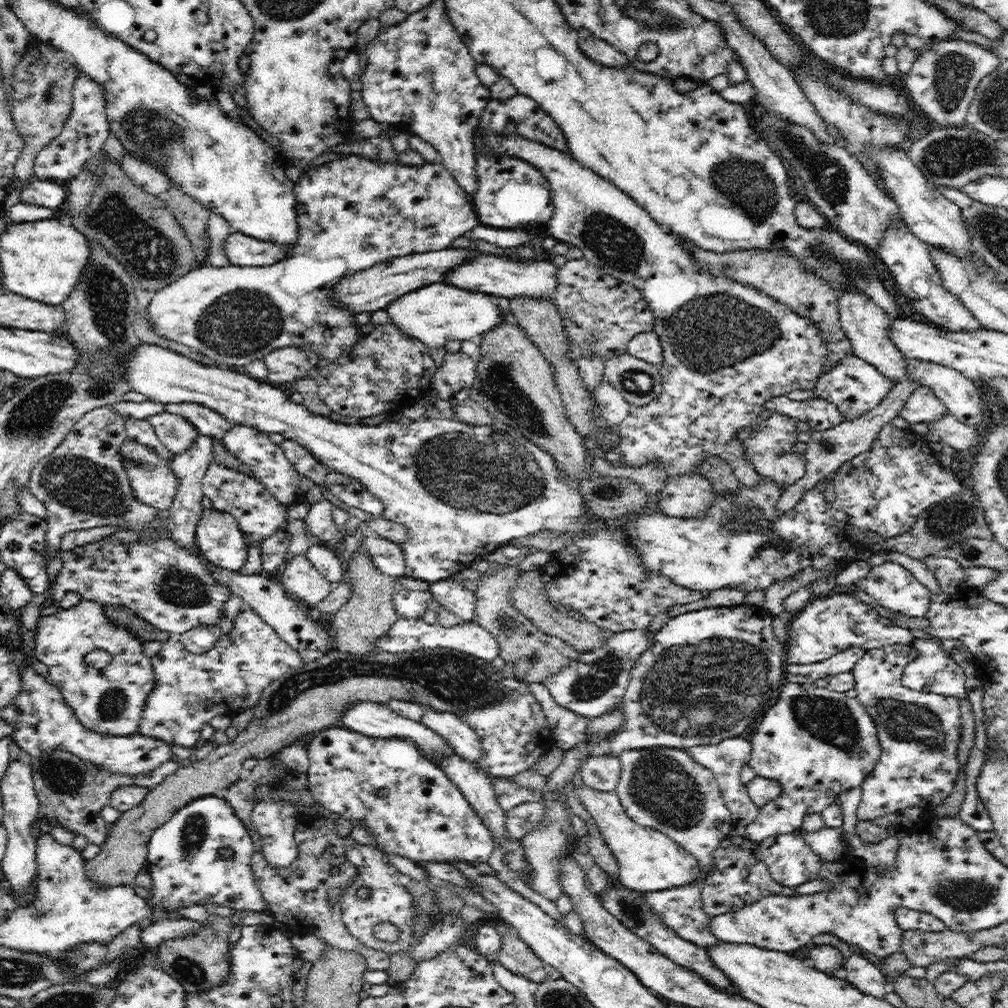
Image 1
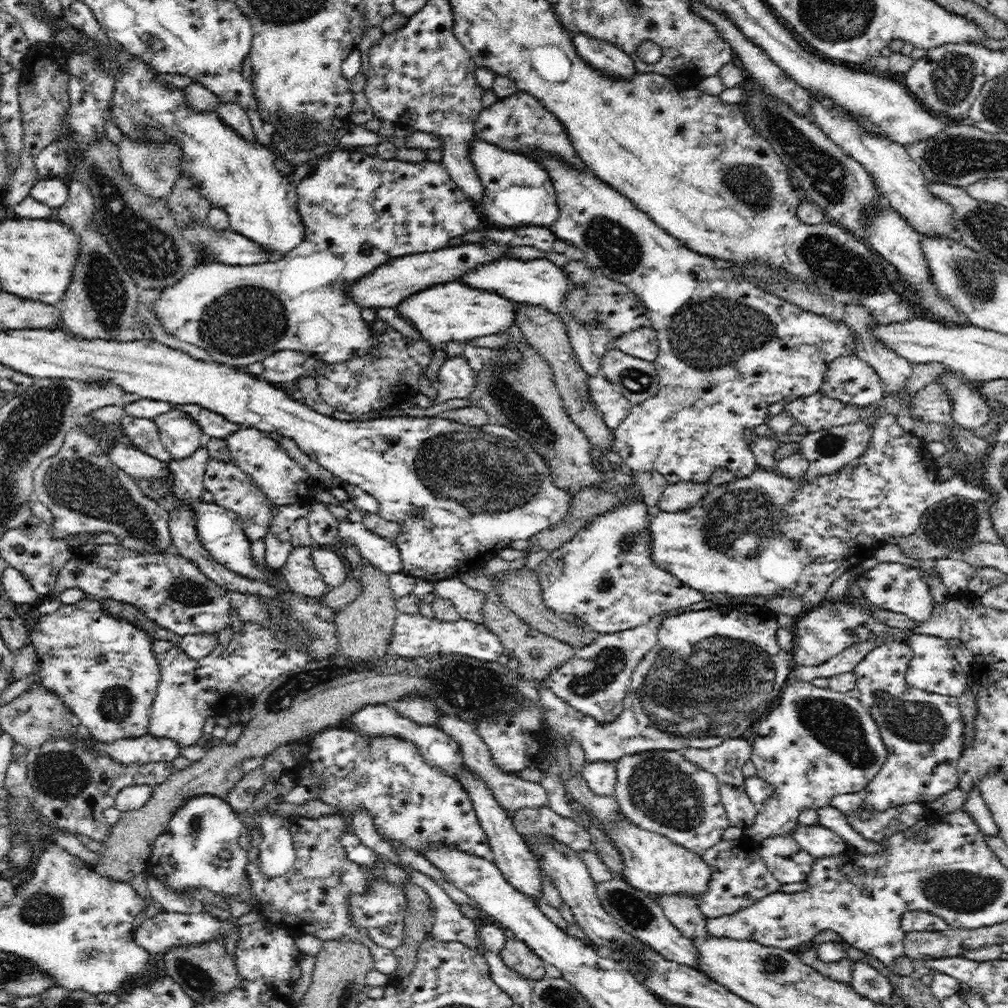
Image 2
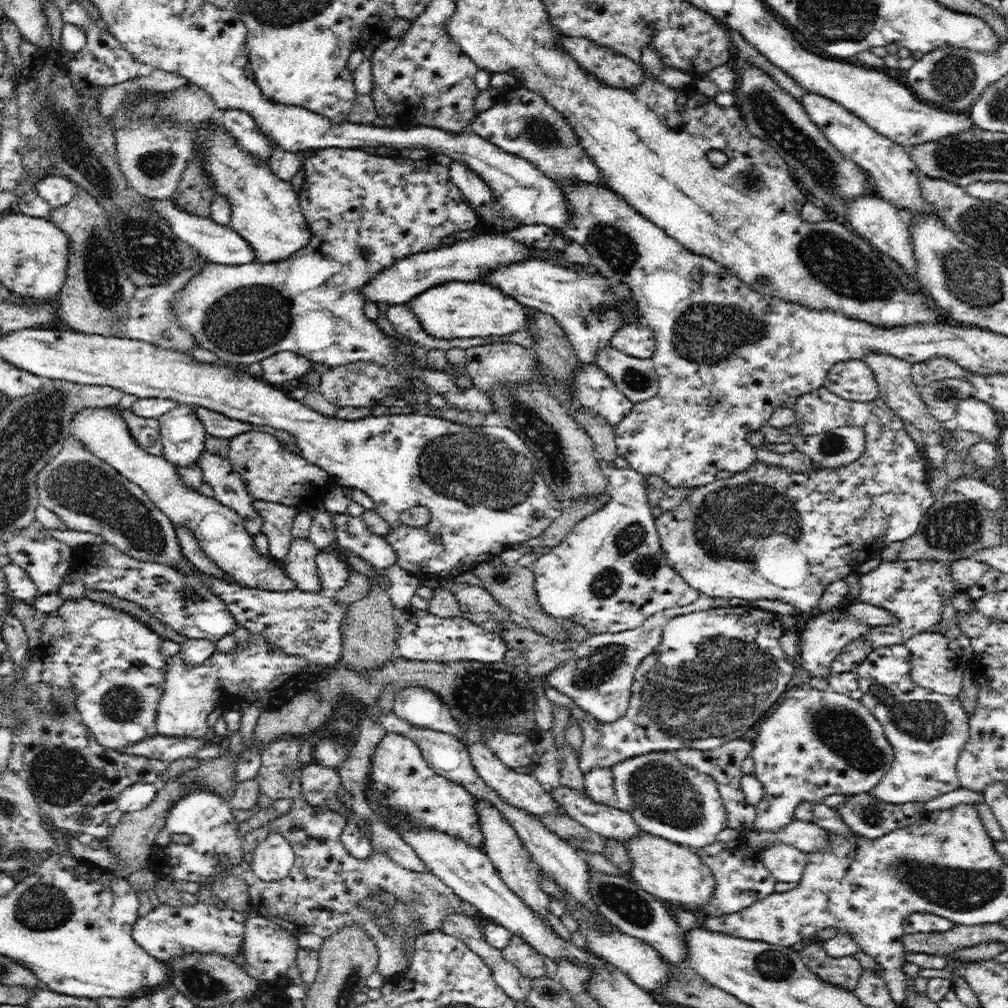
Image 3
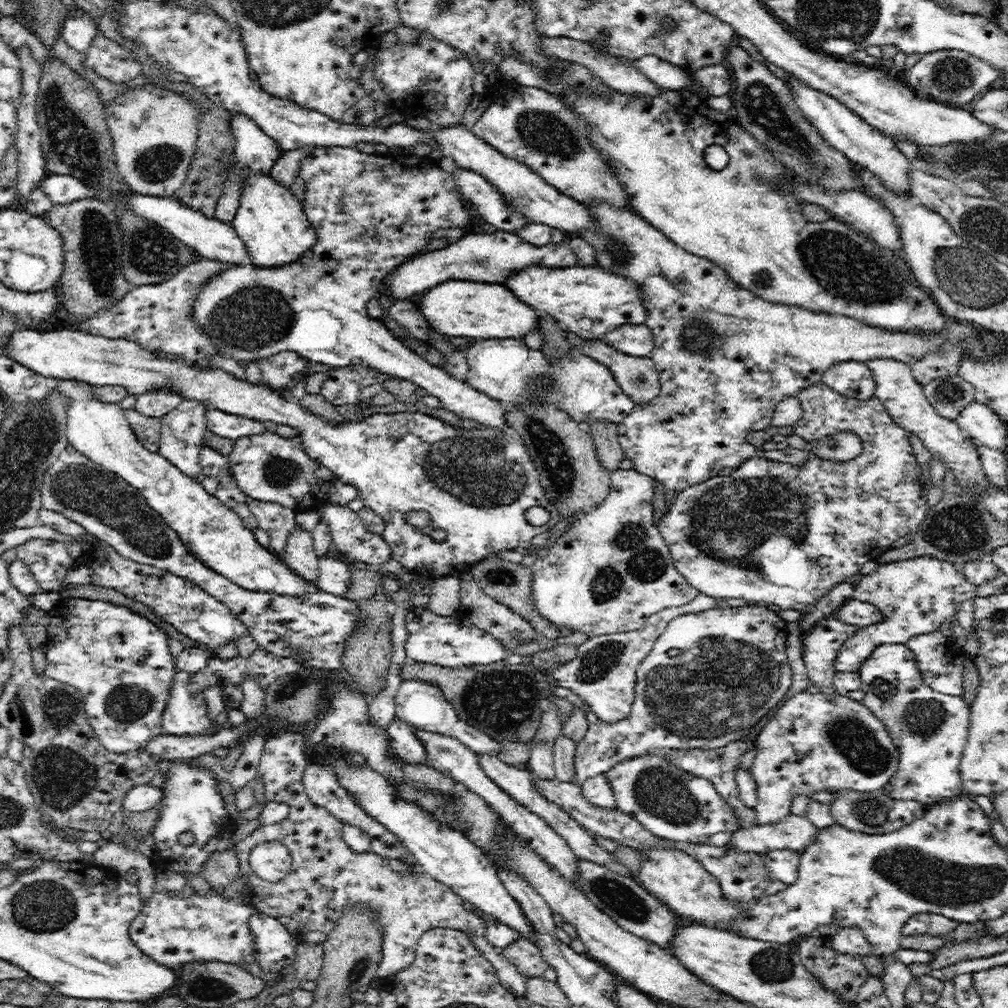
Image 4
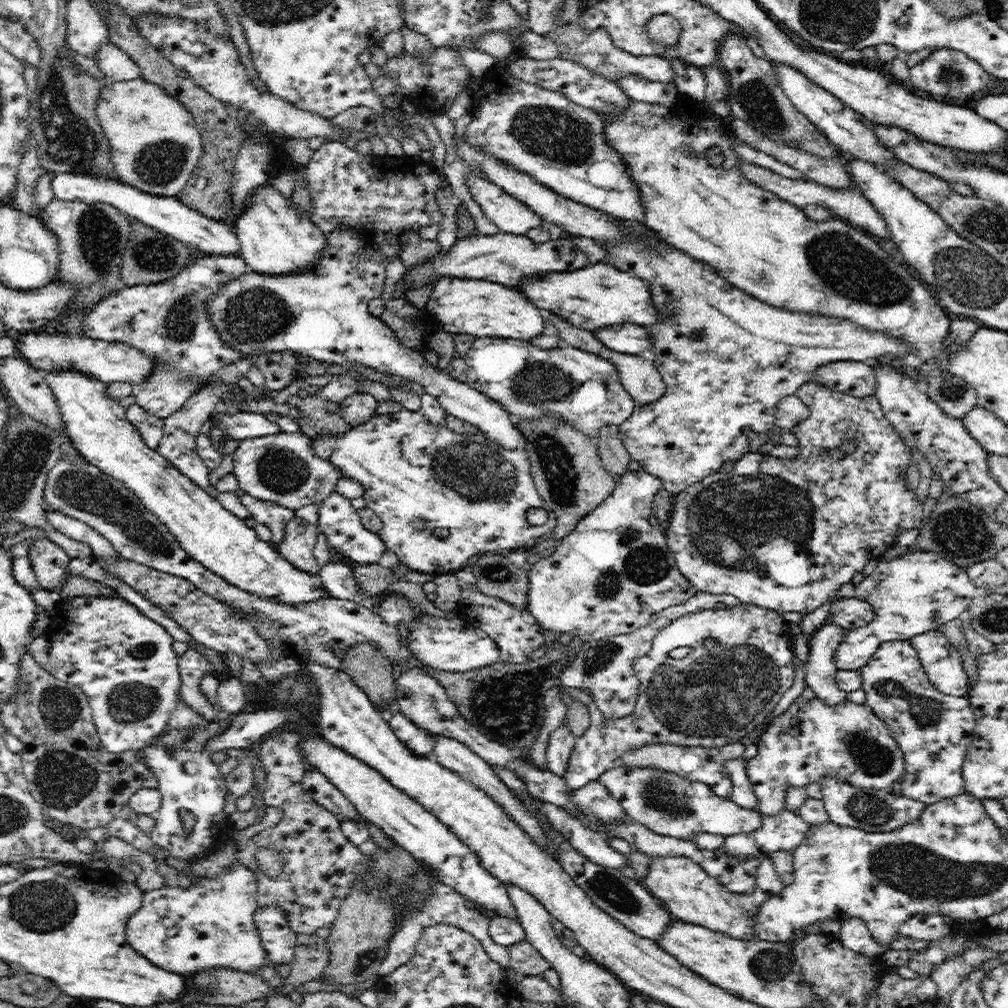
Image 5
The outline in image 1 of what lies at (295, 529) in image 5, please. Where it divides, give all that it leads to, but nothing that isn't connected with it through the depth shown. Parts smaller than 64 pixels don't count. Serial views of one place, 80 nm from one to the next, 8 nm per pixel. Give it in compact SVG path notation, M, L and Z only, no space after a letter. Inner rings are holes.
M306 553L294 556L279 581L289 594L314 609L315 605L332 592L335 584L316 570L305 555Z

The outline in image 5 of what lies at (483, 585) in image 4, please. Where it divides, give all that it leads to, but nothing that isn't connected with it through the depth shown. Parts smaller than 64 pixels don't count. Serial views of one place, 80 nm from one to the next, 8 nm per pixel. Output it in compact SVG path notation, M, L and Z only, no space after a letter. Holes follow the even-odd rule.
M506 551L480 554L470 567L482 594L498 597L525 612L529 573L508 560Z

